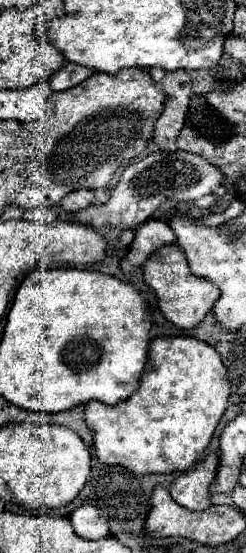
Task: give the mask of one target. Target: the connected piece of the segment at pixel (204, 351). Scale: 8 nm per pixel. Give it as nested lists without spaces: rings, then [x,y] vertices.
[[[190,336],[156,338],[150,344],[150,358],[144,370],[140,388],[128,400],[106,406],[102,402],[86,404],[86,424],[94,438],[94,450],[102,464],[124,466],[134,474],[170,474],[188,470],[204,452],[214,436],[214,430],[228,408],[230,382],[220,354],[206,342]]]

